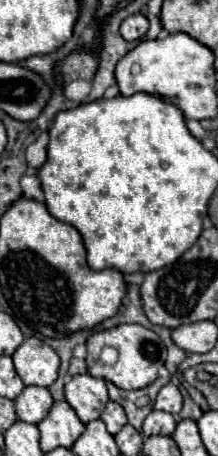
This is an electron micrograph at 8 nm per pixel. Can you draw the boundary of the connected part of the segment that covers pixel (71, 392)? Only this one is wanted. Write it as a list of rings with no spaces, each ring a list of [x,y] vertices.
[[[90,374],[72,376],[66,382],[66,402],[74,408],[78,418],[86,424],[90,420],[100,418],[102,410],[108,402],[106,382],[102,378],[94,378]]]

